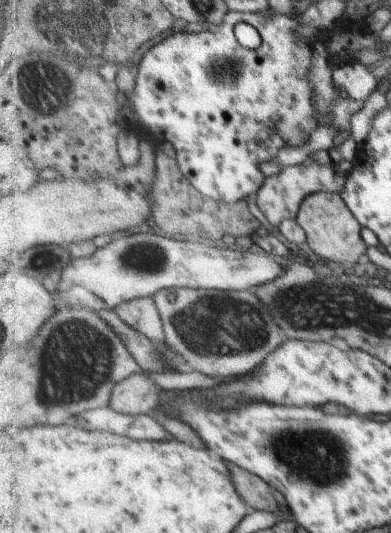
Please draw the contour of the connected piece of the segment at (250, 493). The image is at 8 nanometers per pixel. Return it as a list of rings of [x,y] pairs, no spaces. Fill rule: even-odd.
[[[227,461],[231,465],[235,485],[239,493],[249,503],[251,511],[271,510],[272,512],[281,512],[279,510],[279,501],[273,495],[273,486],[267,483],[260,475],[249,471],[235,462]]]

